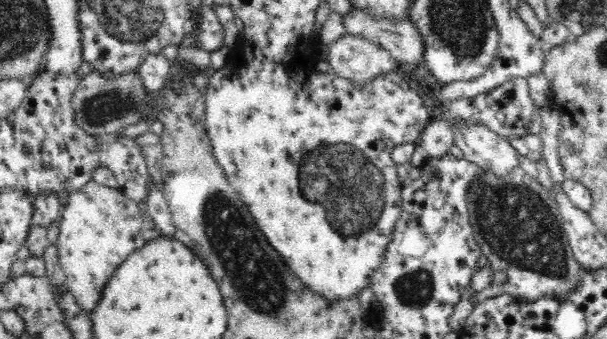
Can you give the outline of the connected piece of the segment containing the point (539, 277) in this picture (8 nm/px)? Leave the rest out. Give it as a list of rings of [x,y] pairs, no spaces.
[[[515,160],[501,170],[490,173],[484,170],[484,173],[480,173],[469,185],[467,191],[469,222],[473,228],[473,237],[482,250],[486,282],[482,288],[471,293],[465,309],[473,303],[502,294],[526,302],[538,302],[540,298],[554,298],[556,302],[566,302],[572,292],[579,290],[584,270],[574,258],[568,236],[560,226],[557,213],[549,207],[550,199],[546,197],[544,189],[532,181],[533,177],[534,174],[526,164]]]

